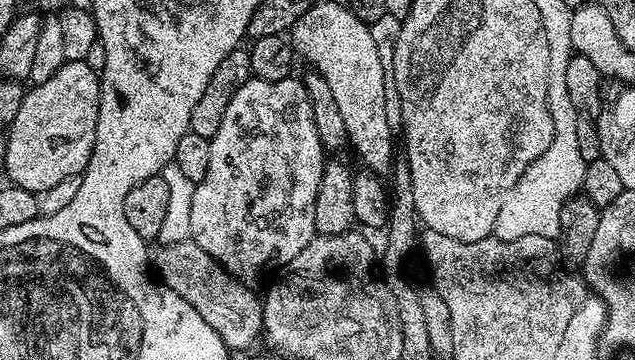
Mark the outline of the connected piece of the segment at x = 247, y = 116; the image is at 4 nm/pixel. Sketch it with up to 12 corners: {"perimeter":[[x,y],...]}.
{"perimeter":[[251,78],[190,239],[237,280],[314,240],[327,159],[301,79]]}

